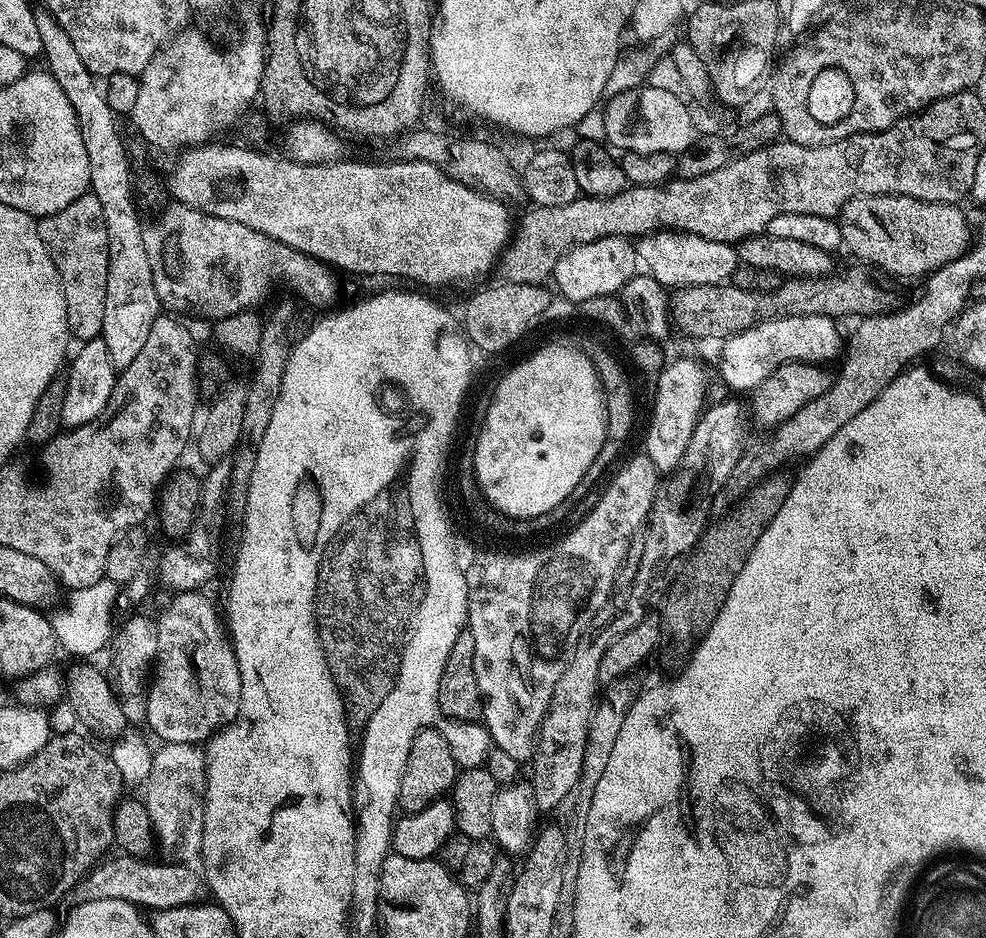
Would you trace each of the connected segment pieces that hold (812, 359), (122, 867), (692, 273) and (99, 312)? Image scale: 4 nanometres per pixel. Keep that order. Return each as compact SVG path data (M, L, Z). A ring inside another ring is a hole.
M778 316L775 320L763 320L752 328L734 333L719 345L720 348L720 376L733 388L733 393L751 393L760 387L761 382L770 378L774 370L783 364L791 364L793 360L802 360L806 364L820 364L832 360L842 352L842 340L840 344L840 332L836 329L837 321L831 316Z
M126 853L105 857L99 861L68 894L71 905L85 904L94 900L128 901L144 910L152 912L181 908L183 905L195 903L202 888L199 873L182 862L172 864L156 864L154 860L143 860ZM196 871L196 873L194 872Z
M656 232L636 244L637 259L648 266L649 275L662 287L679 290L685 286L725 285L740 268L739 251L730 244L714 242L689 232Z
M91 194L74 198L66 210L39 217L38 234L60 275L69 333L80 342L97 339L103 330L108 264L107 226L101 203Z

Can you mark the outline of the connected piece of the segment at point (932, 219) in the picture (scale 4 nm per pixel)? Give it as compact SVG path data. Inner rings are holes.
M856 195L840 211L841 243L854 255L898 278L931 275L946 262L957 260L970 244L960 208L953 204L926 203L900 195Z

